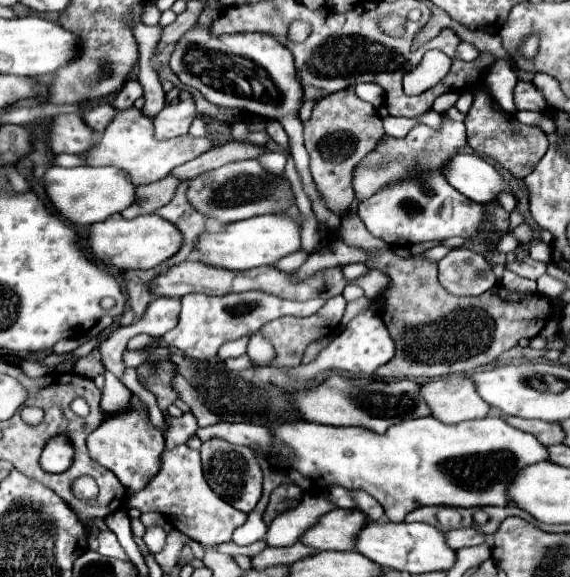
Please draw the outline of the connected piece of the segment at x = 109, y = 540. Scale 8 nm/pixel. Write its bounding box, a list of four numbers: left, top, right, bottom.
[97,531,129,559]

